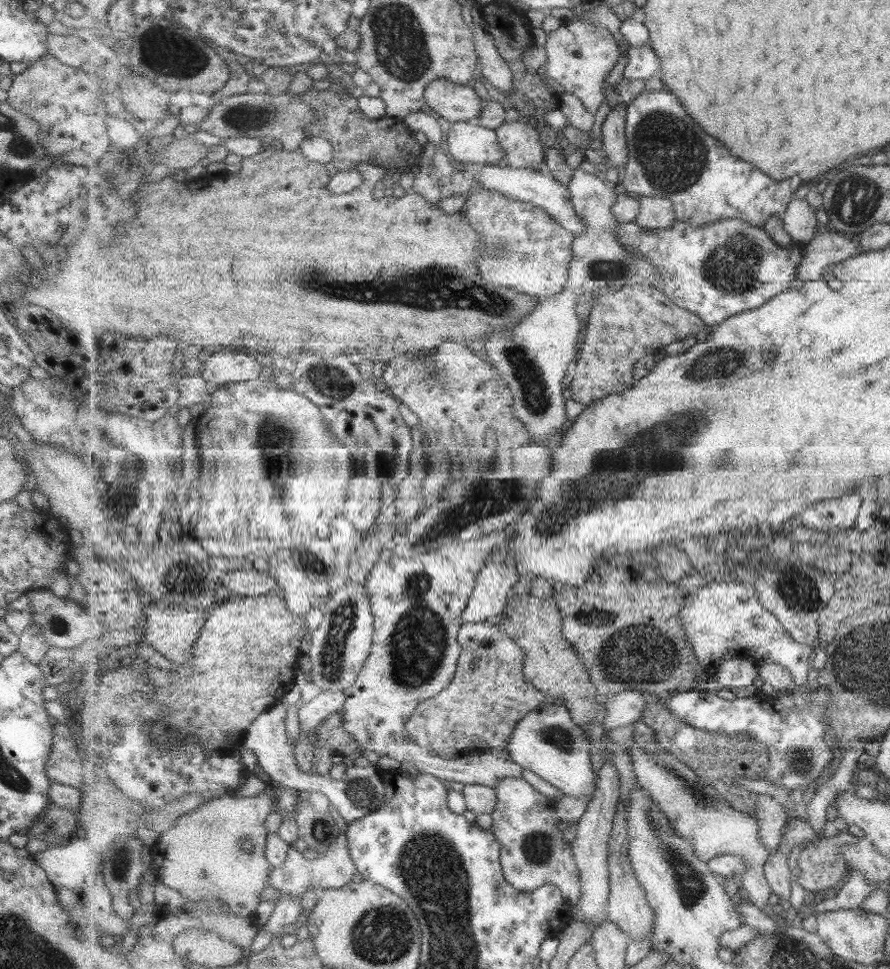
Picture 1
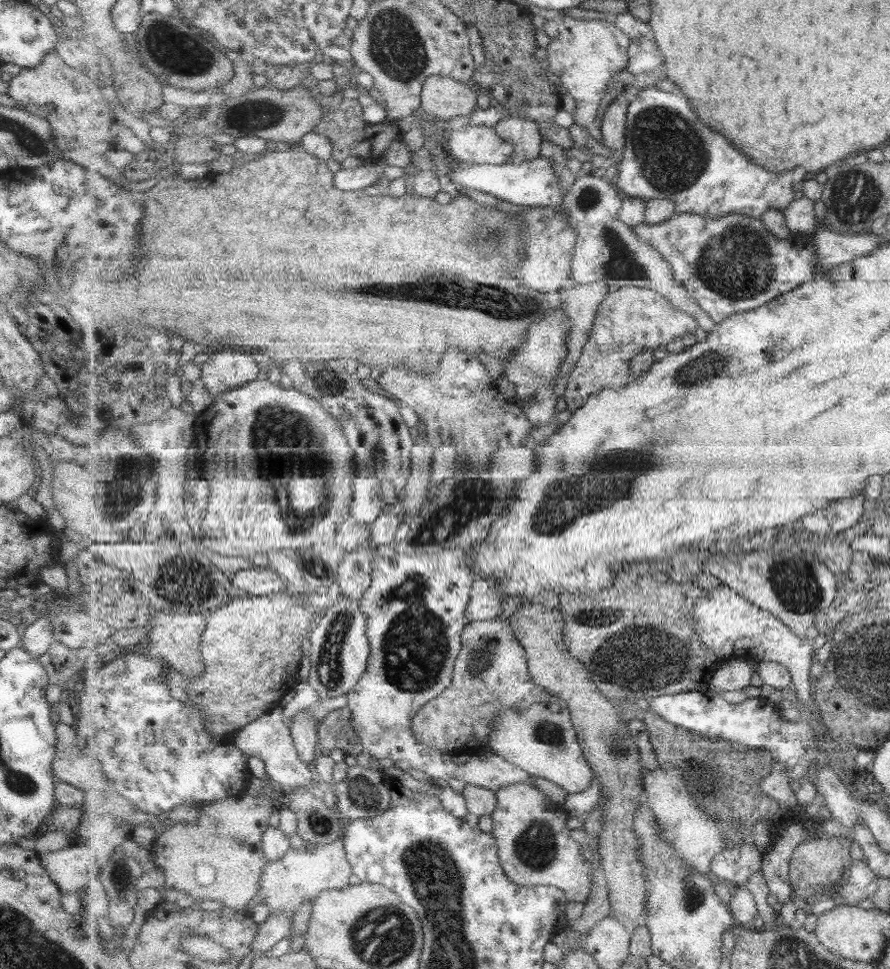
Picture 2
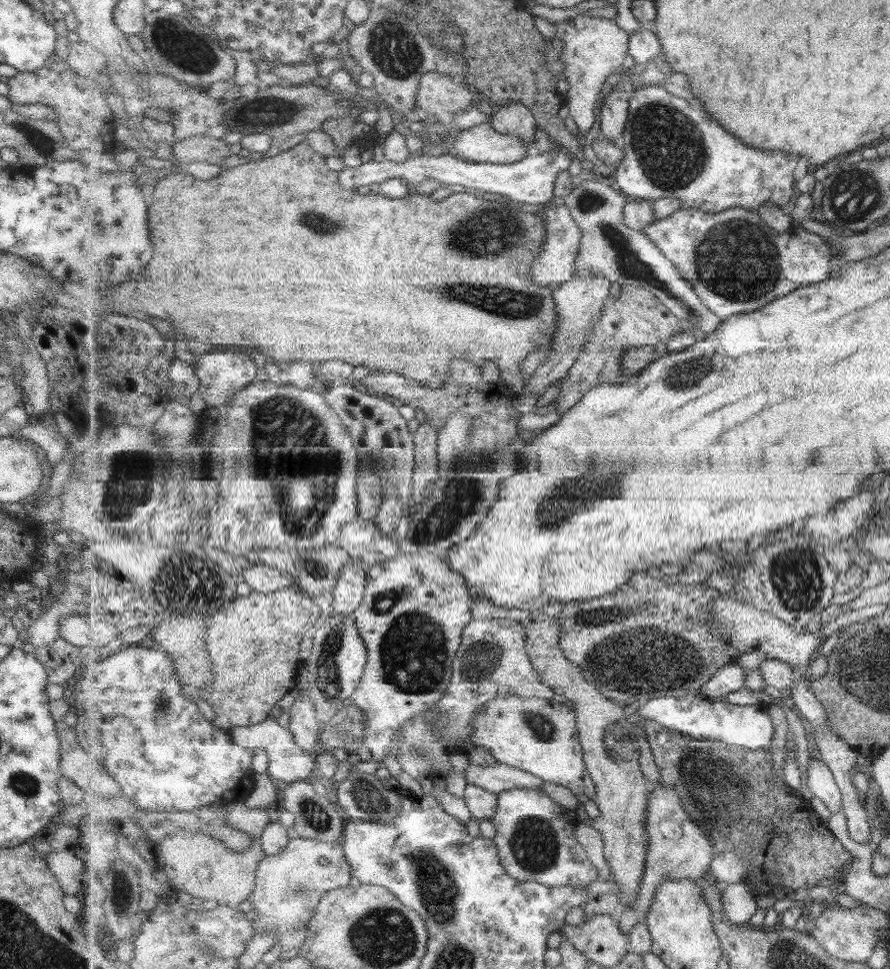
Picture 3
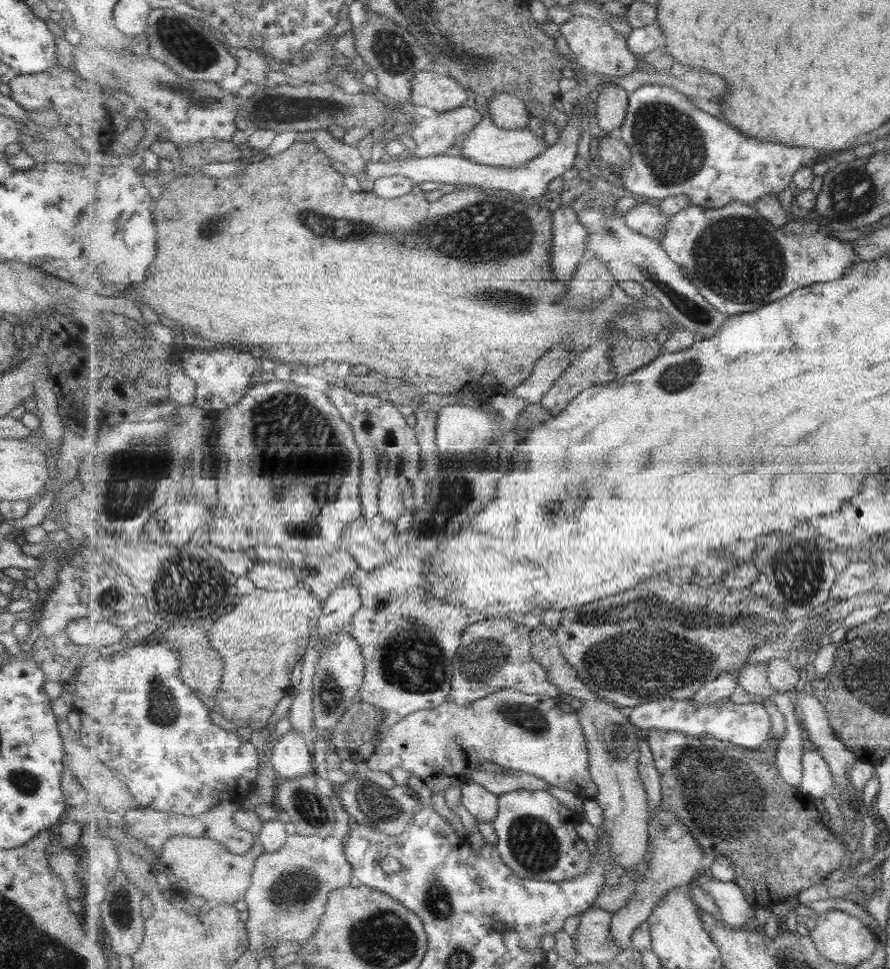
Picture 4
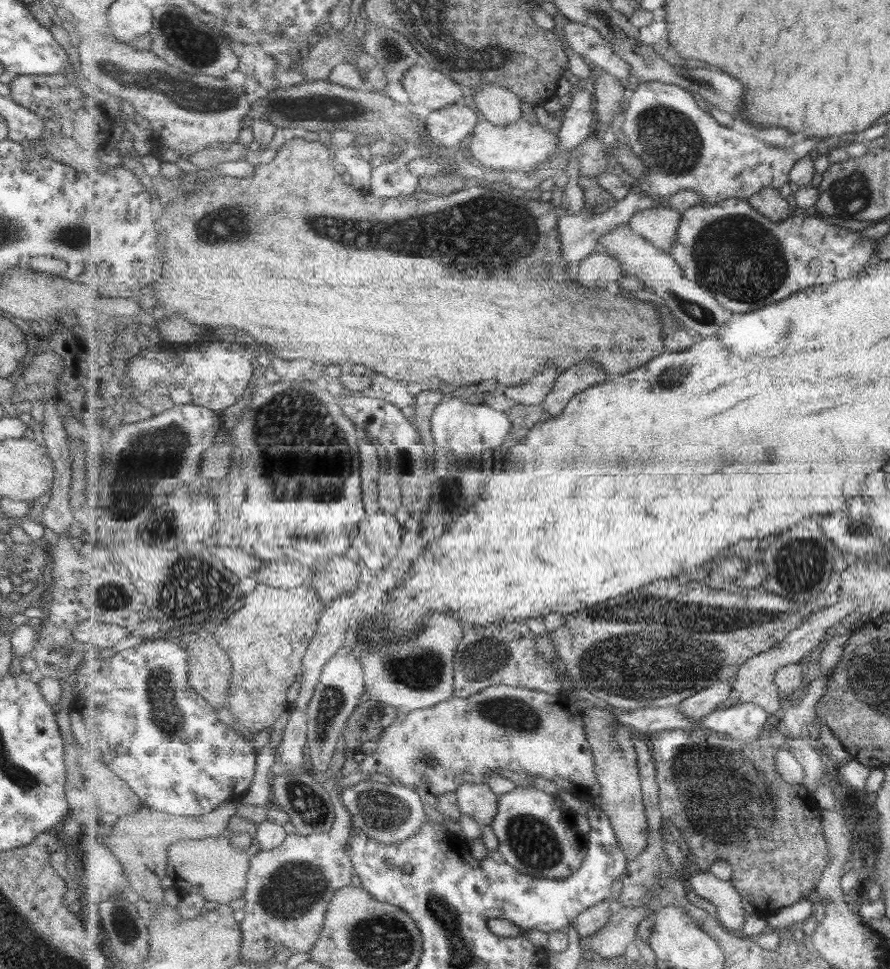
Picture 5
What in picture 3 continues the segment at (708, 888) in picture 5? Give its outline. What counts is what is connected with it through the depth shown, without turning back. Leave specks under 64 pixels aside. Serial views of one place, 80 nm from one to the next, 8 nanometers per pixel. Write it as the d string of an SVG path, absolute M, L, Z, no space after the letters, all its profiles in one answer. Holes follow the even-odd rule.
M728 883L717 885L721 890L722 913L726 920L738 925L748 925L749 920L757 912L756 895L750 891L750 887L745 883Z

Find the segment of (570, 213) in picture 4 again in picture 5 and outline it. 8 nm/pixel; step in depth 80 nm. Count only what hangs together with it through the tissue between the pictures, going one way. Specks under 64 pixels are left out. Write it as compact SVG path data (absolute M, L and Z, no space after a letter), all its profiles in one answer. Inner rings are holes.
M639 192L627 194L622 199L617 200L611 208L601 211L597 215L589 215L587 212L569 214L568 212L560 211L560 222L558 223L558 226L561 233L562 249L564 250L563 258L569 263L572 279L575 280L578 276L579 267L581 266L582 261L599 250L599 247L601 246L600 240L603 236L612 232L614 228L622 226L622 224L630 224L634 214L657 206L660 205L658 205L653 198L650 198L649 194Z

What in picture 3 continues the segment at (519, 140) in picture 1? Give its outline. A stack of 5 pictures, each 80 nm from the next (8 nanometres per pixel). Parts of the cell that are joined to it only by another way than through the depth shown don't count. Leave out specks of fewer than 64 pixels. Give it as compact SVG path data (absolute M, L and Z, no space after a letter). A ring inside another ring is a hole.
M515 100L498 107L498 112L494 113L493 120L490 122L493 128L502 133L520 136L528 144L528 149L532 148L538 126L533 112L525 108L521 101Z

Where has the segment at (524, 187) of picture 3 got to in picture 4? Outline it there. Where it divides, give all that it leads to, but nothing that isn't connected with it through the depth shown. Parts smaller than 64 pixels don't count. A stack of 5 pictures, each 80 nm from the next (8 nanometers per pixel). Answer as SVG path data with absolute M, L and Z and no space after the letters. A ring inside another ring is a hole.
M569 111L566 116L566 127L560 132L559 138L553 146L550 146L545 153L538 155L523 166L501 167L479 164L467 159L461 154L443 154L427 157L404 157L395 159L383 159L378 162L367 161L365 171L370 180L375 182L384 176L405 175L413 180L415 185L424 182L437 181L448 186L448 189L455 187L464 188L487 188L489 190L509 191L521 199L534 200L545 196L549 191L549 182L557 177L563 176L567 170L577 162L577 146L581 140L582 123L579 116Z

